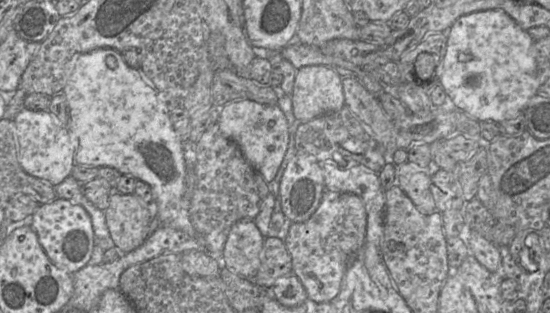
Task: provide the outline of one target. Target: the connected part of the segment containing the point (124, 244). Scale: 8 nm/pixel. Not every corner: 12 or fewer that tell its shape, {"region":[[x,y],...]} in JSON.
{"region":[[113,191],[105,210],[124,253],[149,235],[151,211],[134,193]]}

